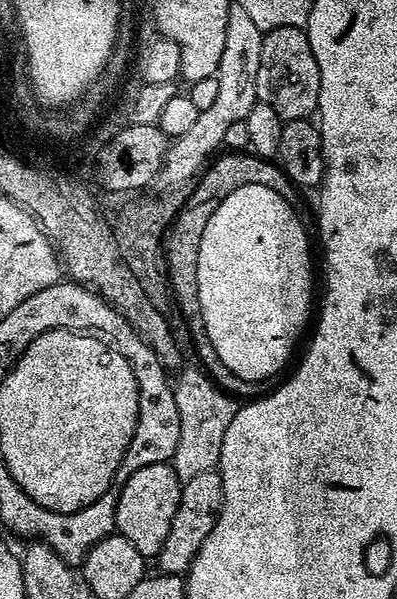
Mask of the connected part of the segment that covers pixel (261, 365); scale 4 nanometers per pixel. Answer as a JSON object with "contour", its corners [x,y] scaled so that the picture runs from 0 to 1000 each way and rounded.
{"contour":[[[612,309],[592,316],[577,327],[547,337],[534,347],[534,359],[516,366],[509,382],[509,416],[499,416],[499,503],[509,516],[509,536],[519,549],[519,563],[529,563],[529,576],[539,576],[544,599],[589,623],[610,636],[645,643],[683,626],[695,626],[725,606],[736,593],[736,578],[746,564],[766,553],[776,539],[776,518],[786,513],[786,419],[776,414],[776,392],[766,387],[766,372],[753,366],[748,347],[736,346],[700,322],[670,309]]]}

